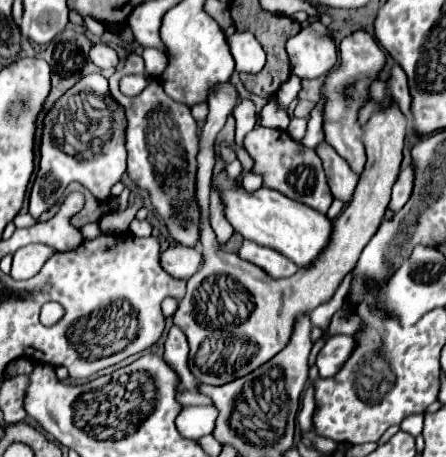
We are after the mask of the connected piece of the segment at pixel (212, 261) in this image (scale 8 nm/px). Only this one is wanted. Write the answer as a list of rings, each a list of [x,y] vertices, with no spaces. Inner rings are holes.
[[[219,82],[209,92],[209,118],[201,130],[201,150],[199,150],[199,170],[197,170],[197,200],[203,214],[201,224],[201,244],[205,264],[187,282],[187,294],[179,302],[179,310],[173,316],[175,326],[179,326],[189,338],[189,368],[199,382],[221,386],[233,378],[241,378],[279,354],[293,332],[297,318],[311,314],[317,306],[329,302],[343,282],[343,278],[355,266],[361,250],[377,232],[385,208],[389,204],[391,186],[397,180],[399,166],[403,160],[403,140],[407,134],[407,118],[401,114],[393,102],[383,112],[375,114],[365,124],[365,150],[367,164],[355,188],[351,202],[345,206],[341,216],[333,224],[333,236],[325,252],[317,258],[317,264],[301,268],[293,278],[271,278],[259,266],[243,260],[239,254],[229,254],[219,250],[219,242],[207,220],[209,206],[209,184],[215,164],[213,142],[223,128],[227,116],[233,112],[239,100],[237,86],[229,82]]]

